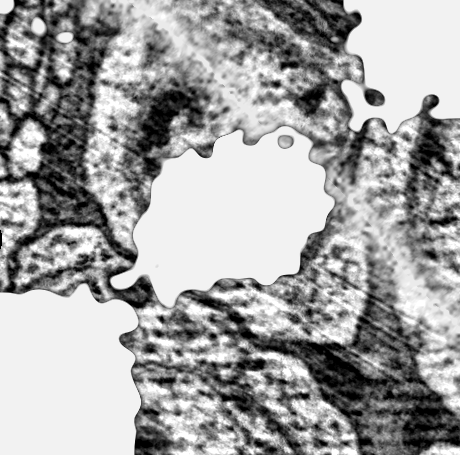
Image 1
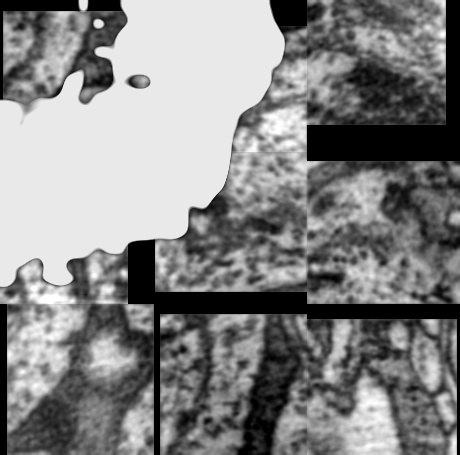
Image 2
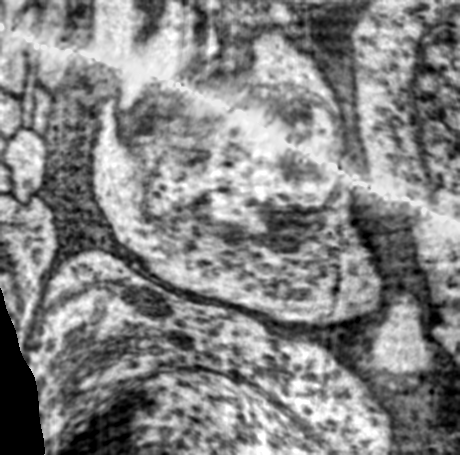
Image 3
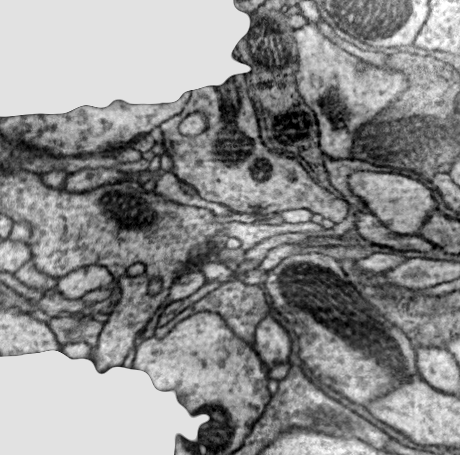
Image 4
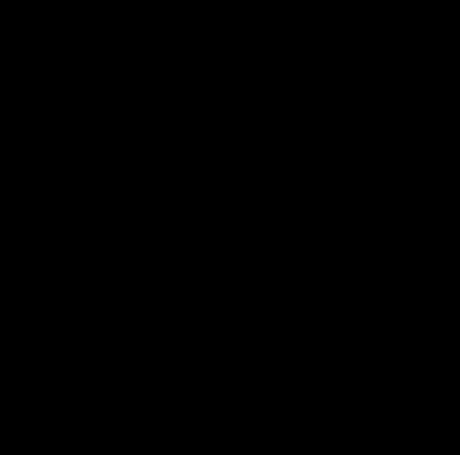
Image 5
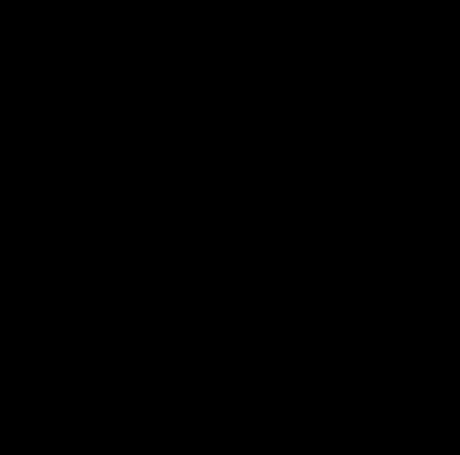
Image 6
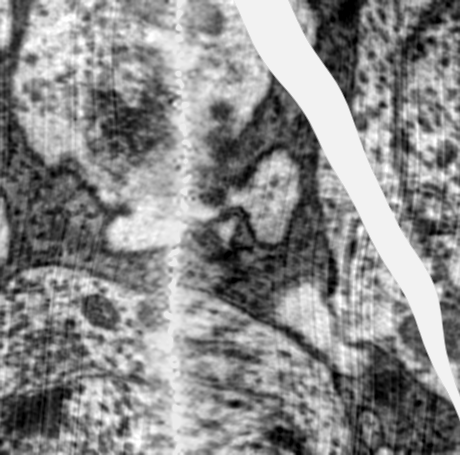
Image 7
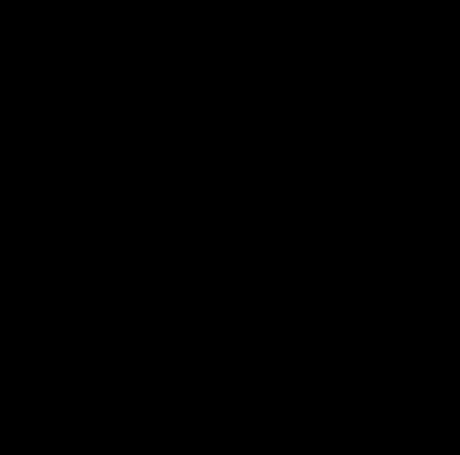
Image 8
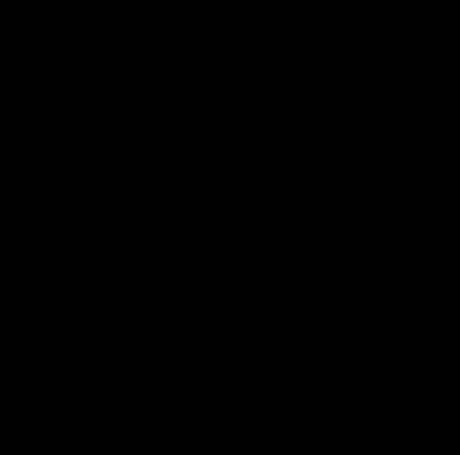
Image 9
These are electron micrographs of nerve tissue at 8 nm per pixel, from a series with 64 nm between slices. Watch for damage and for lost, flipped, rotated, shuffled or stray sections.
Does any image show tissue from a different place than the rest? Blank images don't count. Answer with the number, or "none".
4

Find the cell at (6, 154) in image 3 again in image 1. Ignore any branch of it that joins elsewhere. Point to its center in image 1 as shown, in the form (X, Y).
(28, 147)

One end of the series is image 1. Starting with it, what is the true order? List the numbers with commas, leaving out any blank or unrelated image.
1, 2, 3, 7

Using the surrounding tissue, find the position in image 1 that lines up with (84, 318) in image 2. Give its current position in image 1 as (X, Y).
(404, 322)

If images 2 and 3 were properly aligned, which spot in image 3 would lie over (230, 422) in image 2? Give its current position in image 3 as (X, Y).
(434, 240)

